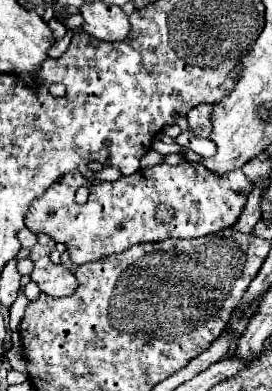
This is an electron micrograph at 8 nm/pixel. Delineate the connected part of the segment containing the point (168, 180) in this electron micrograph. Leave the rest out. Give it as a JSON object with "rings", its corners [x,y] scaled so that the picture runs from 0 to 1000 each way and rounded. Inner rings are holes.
{"rings":[[[662,414],[647,425],[581,419],[566,425],[566,440],[537,445],[537,435],[522,435],[478,450],[449,450],[426,465],[390,465],[390,460],[338,465],[279,435],[279,440],[250,440],[250,450],[221,460],[221,471],[199,471],[191,481],[176,481],[176,491],[147,512],[132,512],[132,522],[118,522],[118,542],[103,542],[96,583],[110,583],[125,598],[169,598],[199,619],[243,624],[243,639],[257,645],[257,665],[272,675],[309,675],[309,670],[360,665],[368,655],[449,645],[478,634],[485,624],[588,619],[618,609],[721,609],[721,604],[757,604],[816,583],[838,583],[882,558],[926,481],[934,481],[926,460],[912,460],[890,435],[853,435],[824,450],[801,450],[787,440],[765,440],[765,430],[750,430],[743,419],[713,419],[713,414]],[[294,476],[324,476],[331,486],[324,517],[309,527],[279,522],[272,512],[272,491]],[[581,522],[610,522],[640,537],[618,568],[588,568],[574,558]]]}

